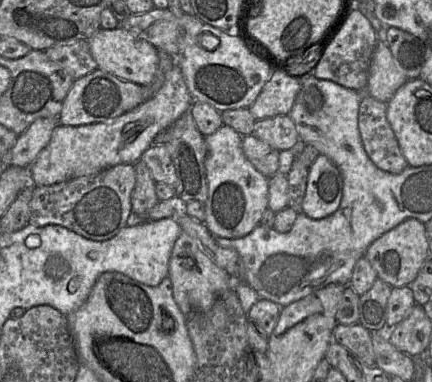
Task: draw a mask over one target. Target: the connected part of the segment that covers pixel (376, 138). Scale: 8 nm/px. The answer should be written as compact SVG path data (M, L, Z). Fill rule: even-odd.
M368 94L362 95L358 129L367 155L379 169L399 174L408 167L408 162L387 120L387 103Z

